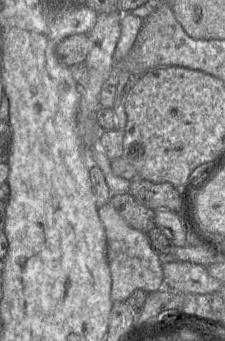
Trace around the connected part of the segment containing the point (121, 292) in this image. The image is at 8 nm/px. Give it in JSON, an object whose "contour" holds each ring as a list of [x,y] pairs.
{"contour":[[[110,202],[98,208],[98,215],[106,234],[106,258],[111,275],[111,300],[124,302],[137,289],[147,293],[163,289],[165,287],[163,265],[158,253],[152,248],[147,233],[129,226]]]}

